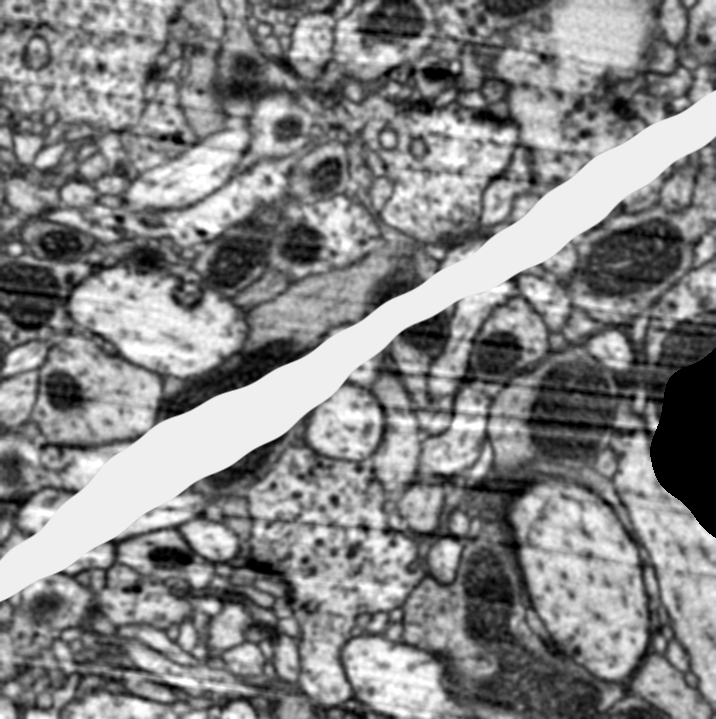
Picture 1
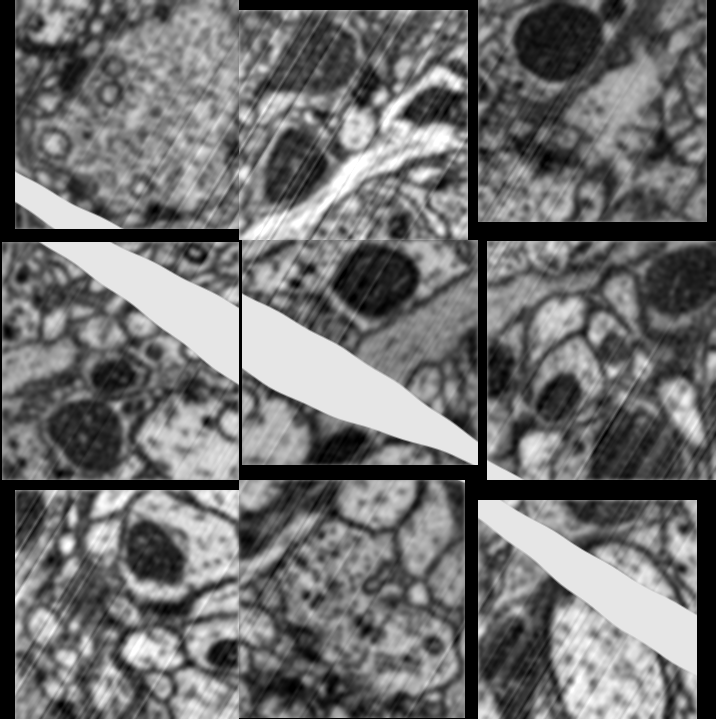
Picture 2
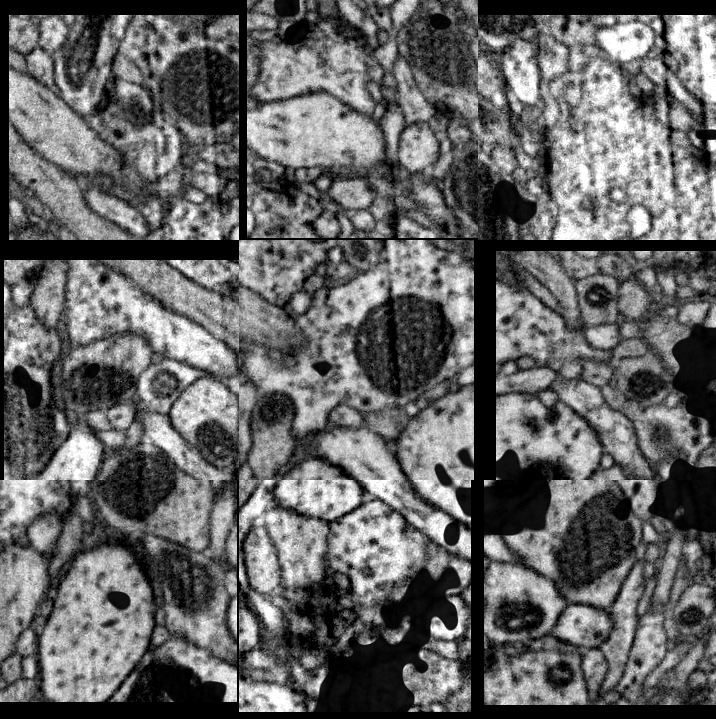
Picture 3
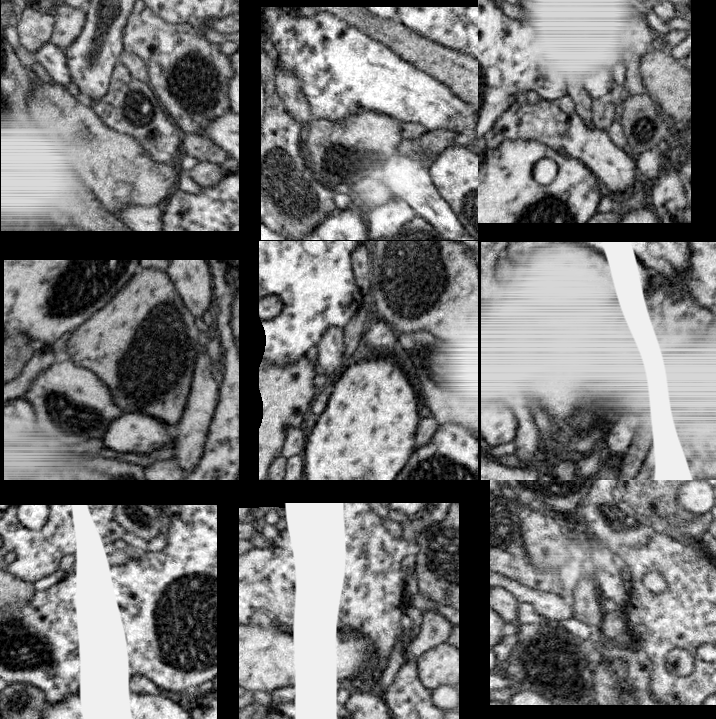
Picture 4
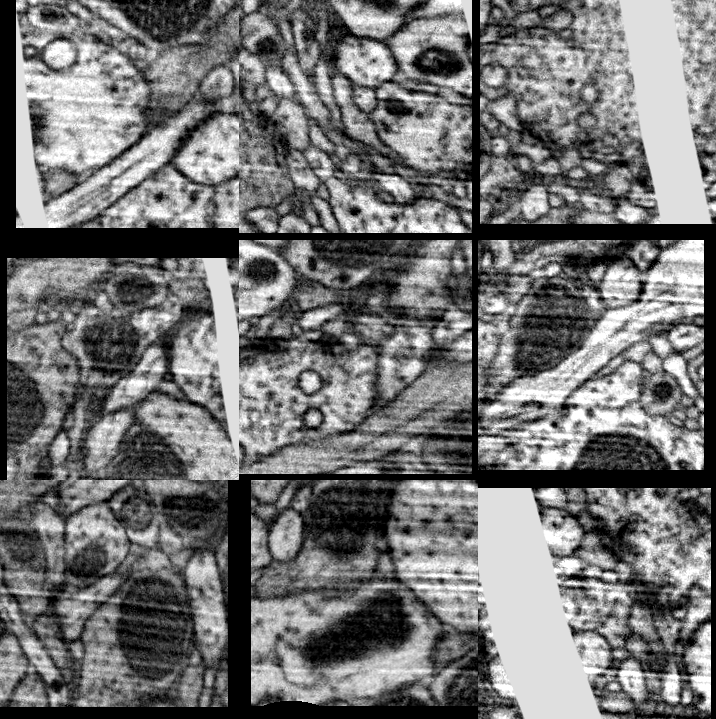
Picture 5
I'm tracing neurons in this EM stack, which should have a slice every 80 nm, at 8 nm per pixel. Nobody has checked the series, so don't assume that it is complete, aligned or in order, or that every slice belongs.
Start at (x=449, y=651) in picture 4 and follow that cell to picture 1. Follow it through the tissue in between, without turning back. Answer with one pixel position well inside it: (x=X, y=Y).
(x=311, y=42)

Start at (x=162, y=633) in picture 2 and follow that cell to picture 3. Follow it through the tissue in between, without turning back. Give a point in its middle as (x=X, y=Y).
(x=586, y=628)

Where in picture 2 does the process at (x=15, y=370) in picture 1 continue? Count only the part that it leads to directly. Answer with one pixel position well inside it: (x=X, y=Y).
(x=110, y=501)

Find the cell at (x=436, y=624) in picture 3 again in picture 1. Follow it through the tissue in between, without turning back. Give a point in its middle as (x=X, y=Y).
(x=210, y=539)

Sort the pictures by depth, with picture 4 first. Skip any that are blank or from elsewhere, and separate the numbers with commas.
4, 3, 5, 2, 1

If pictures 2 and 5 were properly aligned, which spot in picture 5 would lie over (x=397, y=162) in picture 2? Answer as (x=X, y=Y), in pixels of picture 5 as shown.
(x=663, y=323)

